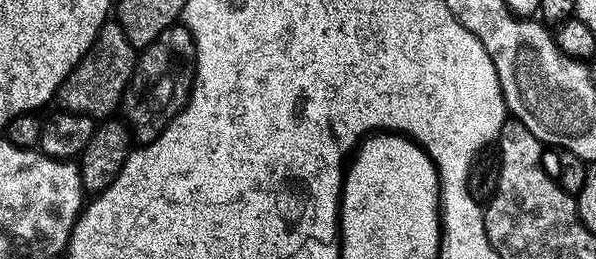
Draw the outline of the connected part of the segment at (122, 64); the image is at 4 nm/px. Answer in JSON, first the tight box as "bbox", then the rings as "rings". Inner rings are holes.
{"bbox":[57,21,137,121],"rings":[[[108,21],[101,25],[93,45],[77,61],[77,65],[65,77],[65,81],[59,86],[57,103],[64,112],[87,115],[94,121],[103,121],[120,110],[123,94],[131,80],[131,74],[135,68],[137,48],[131,44],[129,37],[121,29],[117,21]]]}

